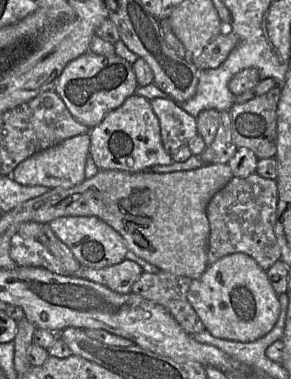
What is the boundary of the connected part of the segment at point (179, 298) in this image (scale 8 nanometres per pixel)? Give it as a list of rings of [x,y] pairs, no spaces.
[[[166,271],[143,272],[133,284],[132,293],[163,306],[187,334],[203,332],[205,327],[187,299],[192,279]]]

